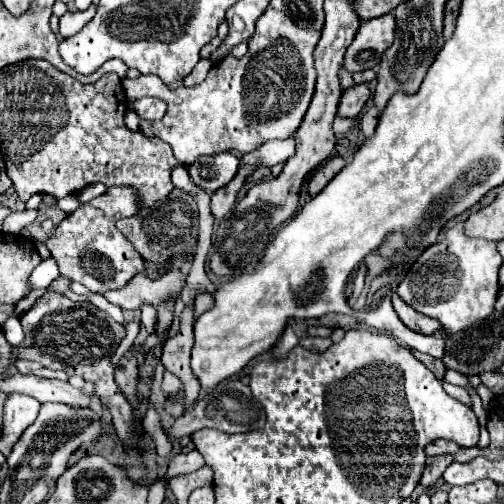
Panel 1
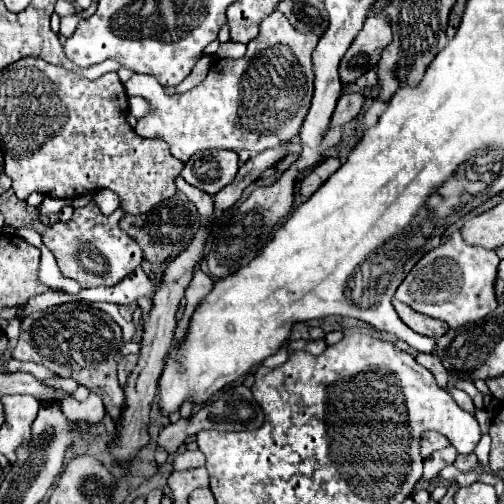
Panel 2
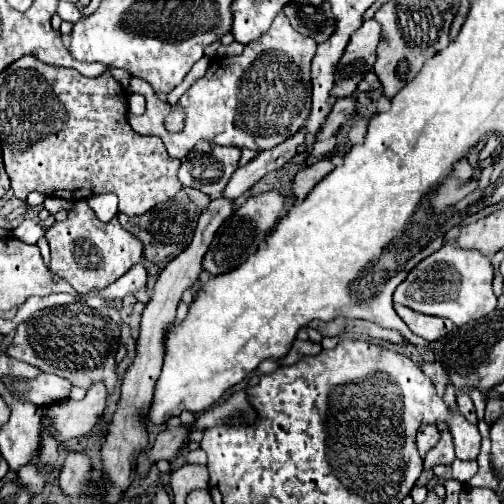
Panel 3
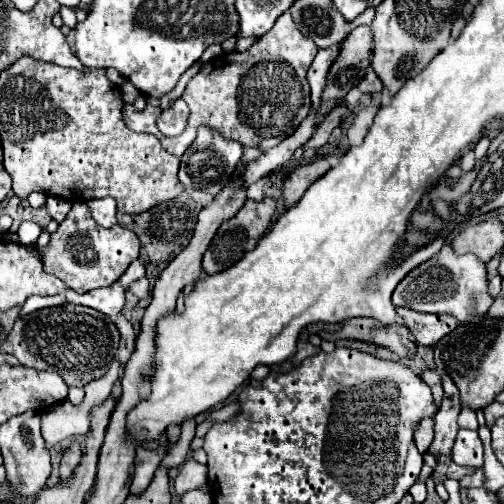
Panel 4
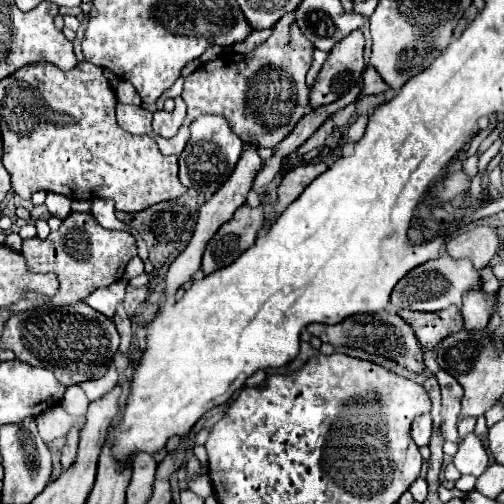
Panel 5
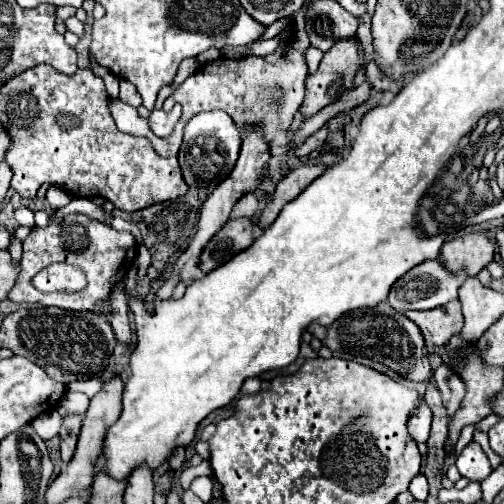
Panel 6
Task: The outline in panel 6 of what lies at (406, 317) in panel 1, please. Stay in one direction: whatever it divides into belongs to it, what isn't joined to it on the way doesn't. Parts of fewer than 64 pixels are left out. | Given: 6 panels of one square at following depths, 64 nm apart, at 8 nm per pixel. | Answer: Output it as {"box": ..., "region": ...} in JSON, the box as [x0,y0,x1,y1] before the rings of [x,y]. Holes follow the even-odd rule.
{"box":[404,300,462,352],"region":[[[452,300],[446,306],[432,308],[432,310],[406,310],[404,314],[418,324],[424,334],[426,350],[434,352],[438,346],[448,344],[448,340],[456,334],[456,328],[462,326],[462,312],[460,300]]]}

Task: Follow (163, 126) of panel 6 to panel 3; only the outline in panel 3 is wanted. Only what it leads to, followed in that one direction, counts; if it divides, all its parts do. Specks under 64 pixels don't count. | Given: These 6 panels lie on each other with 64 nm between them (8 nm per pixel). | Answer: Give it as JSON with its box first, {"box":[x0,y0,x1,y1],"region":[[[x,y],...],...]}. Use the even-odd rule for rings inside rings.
{"box":[164,108,184,132],"region":[[[176,108],[176,110],[172,110],[166,118],[164,118],[164,126],[166,126],[166,130],[168,132],[180,132],[182,128],[184,128],[184,112],[180,110],[180,108]]]}

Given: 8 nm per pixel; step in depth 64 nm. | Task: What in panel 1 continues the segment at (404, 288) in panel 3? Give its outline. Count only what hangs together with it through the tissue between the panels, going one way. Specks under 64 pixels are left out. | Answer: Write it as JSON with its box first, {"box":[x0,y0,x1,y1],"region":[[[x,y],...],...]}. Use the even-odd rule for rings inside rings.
{"box":[396,222,502,332],"region":[[[462,222],[448,228],[442,242],[432,244],[414,262],[396,294],[420,314],[440,320],[448,332],[460,332],[468,324],[476,324],[492,314],[498,296],[498,268],[502,256],[496,244],[480,238],[464,236]]]}

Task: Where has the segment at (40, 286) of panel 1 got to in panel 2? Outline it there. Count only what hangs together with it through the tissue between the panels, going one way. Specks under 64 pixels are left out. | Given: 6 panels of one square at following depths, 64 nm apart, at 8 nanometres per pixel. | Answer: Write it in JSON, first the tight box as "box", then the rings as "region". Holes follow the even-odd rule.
{"box":[40,244,82,294],"region":[[[44,244],[40,246],[40,250],[42,250],[40,282],[42,282],[42,284],[48,284],[50,288],[64,288],[64,290],[66,290],[66,292],[70,292],[70,294],[80,292],[82,288],[80,288],[74,280],[68,280],[68,278],[64,278],[64,276],[62,276],[62,272],[60,272],[60,270],[58,270],[58,266],[56,266],[56,260],[54,260],[52,252],[50,252]]]}

